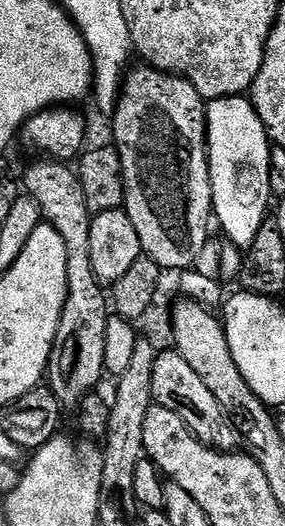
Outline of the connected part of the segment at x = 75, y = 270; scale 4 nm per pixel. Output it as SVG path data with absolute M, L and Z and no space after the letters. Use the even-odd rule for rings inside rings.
M49 158L35 159L35 164L26 172L24 180L25 195L30 196L40 206L42 219L50 224L60 238L64 238L64 250L68 250L68 294L60 314L60 322L56 330L54 345L50 351L50 367L48 369L48 387L54 391L63 406L77 406L80 401L99 387L102 376L106 372L104 366L104 330L108 319L108 292L98 283L96 274L92 274L92 258L90 258L90 241L92 213L88 210L88 202L84 202L84 186L80 186L78 173L69 163Z

